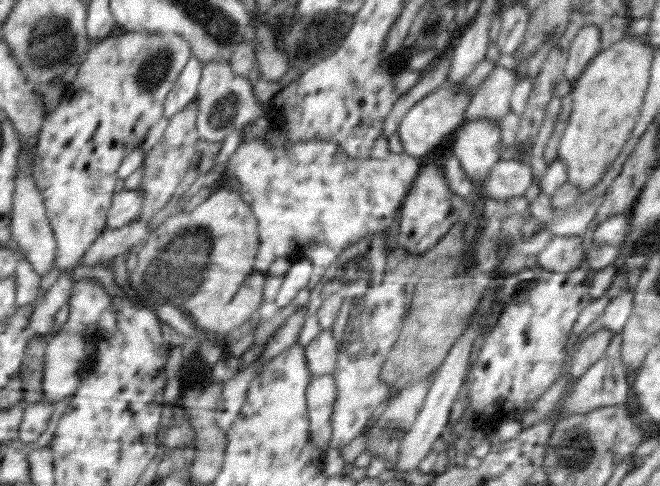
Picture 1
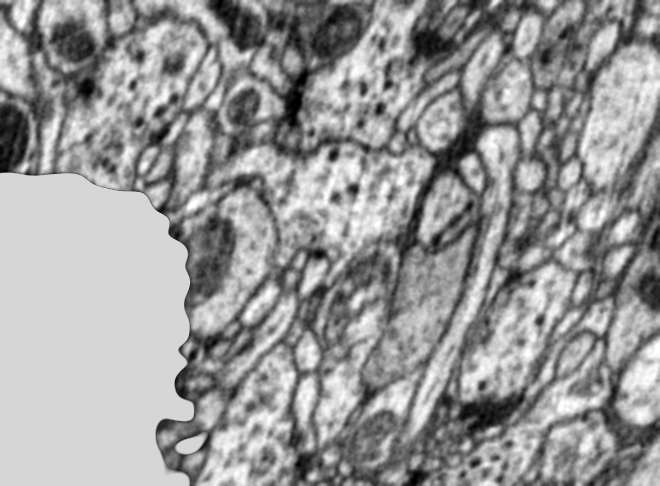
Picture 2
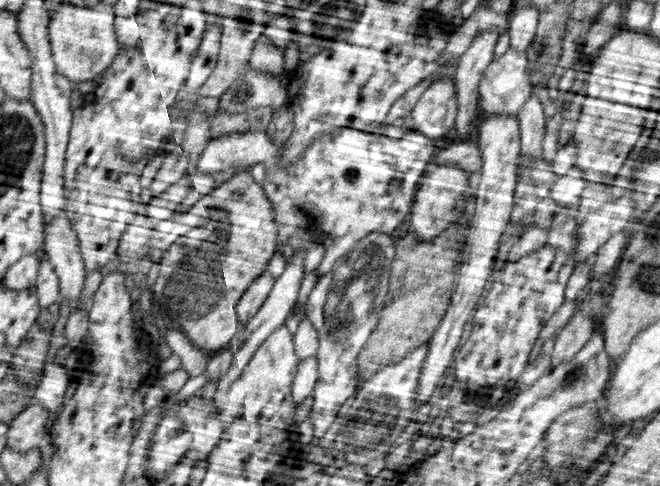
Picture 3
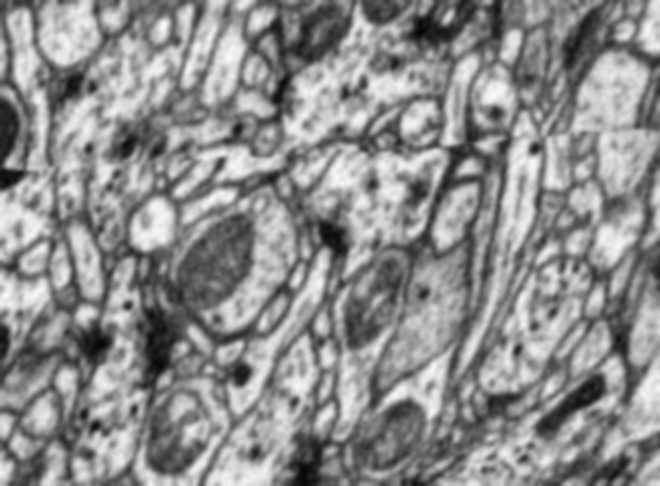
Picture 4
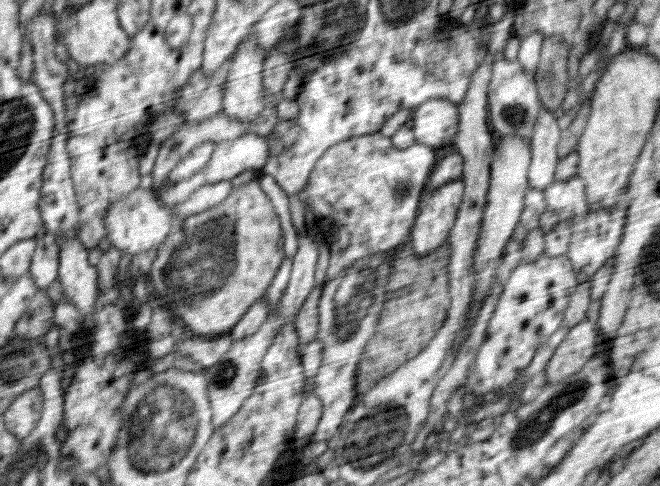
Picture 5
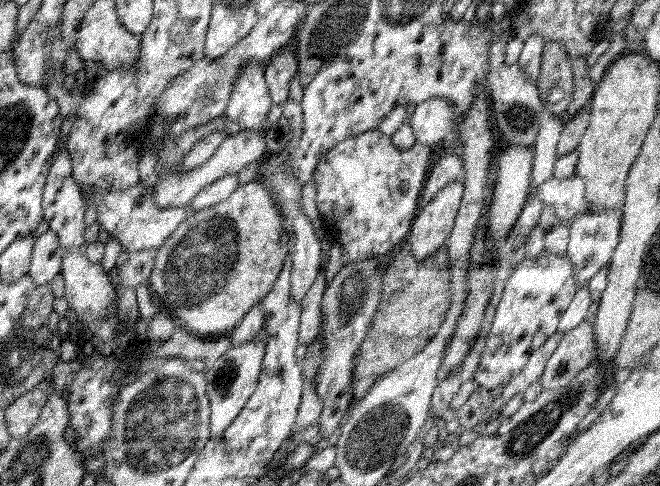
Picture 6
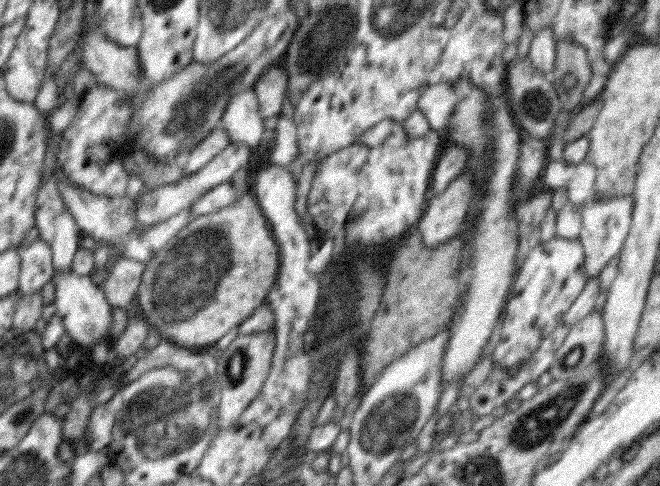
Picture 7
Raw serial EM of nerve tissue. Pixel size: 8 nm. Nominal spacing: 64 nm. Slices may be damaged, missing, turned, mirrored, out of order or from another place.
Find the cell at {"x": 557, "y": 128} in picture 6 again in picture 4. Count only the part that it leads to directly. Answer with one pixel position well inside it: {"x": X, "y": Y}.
{"x": 557, "y": 178}

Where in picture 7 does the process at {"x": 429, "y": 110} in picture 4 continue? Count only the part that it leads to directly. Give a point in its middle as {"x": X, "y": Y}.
{"x": 437, "y": 104}

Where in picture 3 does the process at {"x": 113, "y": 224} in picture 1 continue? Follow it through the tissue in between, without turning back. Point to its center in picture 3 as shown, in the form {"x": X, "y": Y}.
{"x": 160, "y": 208}

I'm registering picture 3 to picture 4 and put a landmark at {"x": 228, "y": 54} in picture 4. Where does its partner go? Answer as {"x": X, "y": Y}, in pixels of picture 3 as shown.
{"x": 242, "y": 41}

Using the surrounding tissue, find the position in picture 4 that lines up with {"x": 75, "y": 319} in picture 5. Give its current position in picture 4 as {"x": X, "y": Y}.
{"x": 92, "y": 318}

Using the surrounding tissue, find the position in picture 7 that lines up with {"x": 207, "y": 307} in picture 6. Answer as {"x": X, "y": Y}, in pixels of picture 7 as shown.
{"x": 195, "y": 321}

